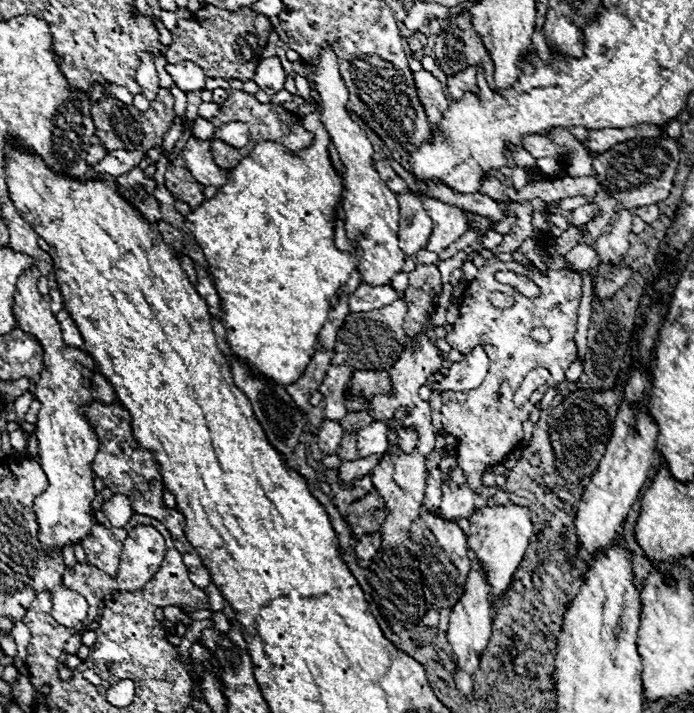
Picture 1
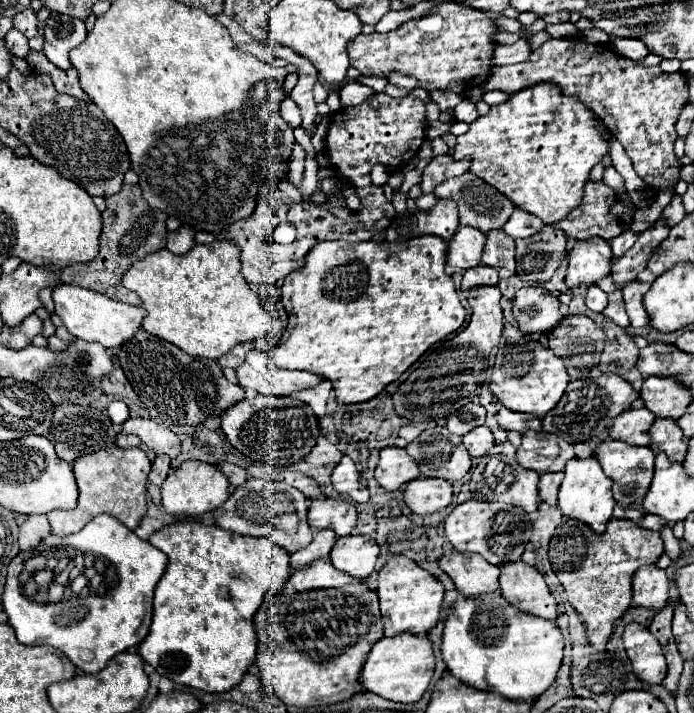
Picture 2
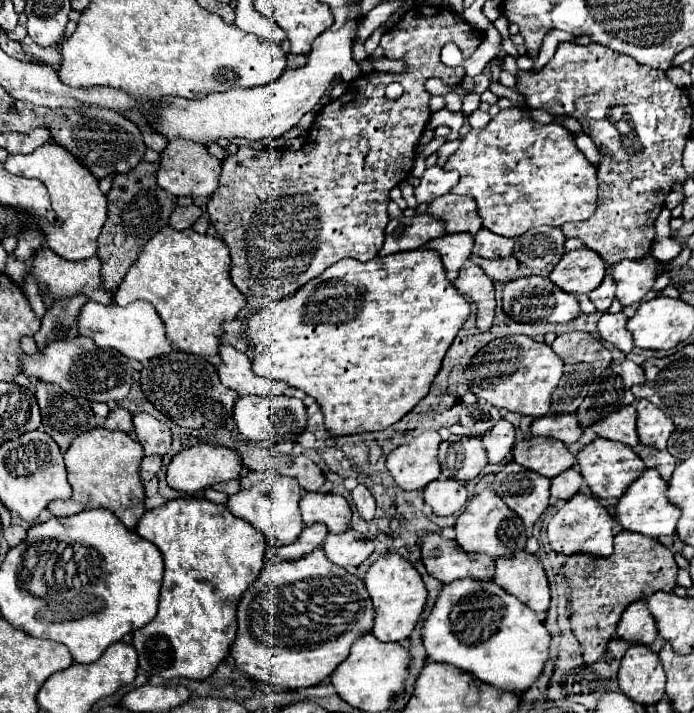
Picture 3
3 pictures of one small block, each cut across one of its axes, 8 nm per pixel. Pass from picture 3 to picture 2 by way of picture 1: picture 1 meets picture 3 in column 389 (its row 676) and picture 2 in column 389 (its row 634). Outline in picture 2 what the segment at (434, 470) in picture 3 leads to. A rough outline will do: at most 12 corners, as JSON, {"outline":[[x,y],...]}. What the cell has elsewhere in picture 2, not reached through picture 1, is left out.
{"outline":[[404,448],[380,450],[374,476],[398,490],[416,480],[418,462]]}

